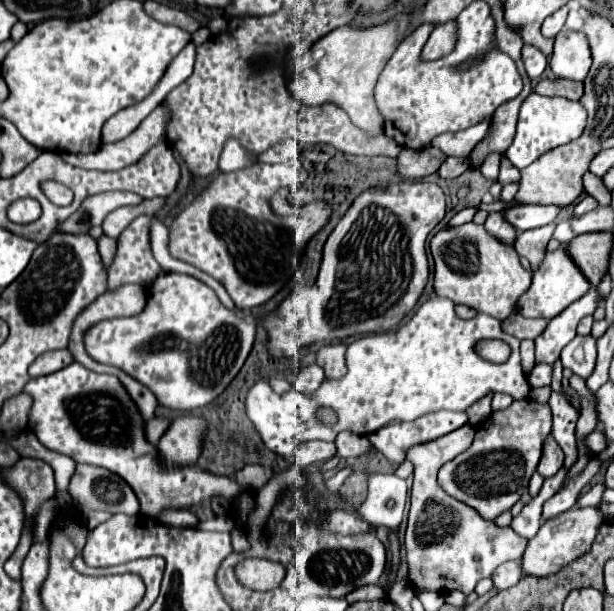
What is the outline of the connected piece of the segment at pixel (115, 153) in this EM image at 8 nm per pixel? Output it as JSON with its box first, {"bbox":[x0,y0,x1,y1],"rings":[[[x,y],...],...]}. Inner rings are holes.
{"bbox":[60,106,168,172],"rings":[[[158,106],[150,116],[142,120],[142,124],[130,136],[112,144],[102,144],[102,148],[92,154],[60,152],[60,156],[64,162],[78,168],[86,168],[86,170],[102,170],[102,172],[120,170],[124,166],[138,162],[154,144],[164,140],[166,118],[168,118],[166,110]]]}

